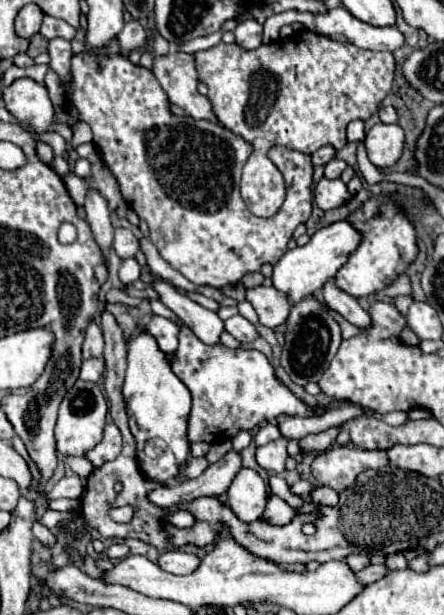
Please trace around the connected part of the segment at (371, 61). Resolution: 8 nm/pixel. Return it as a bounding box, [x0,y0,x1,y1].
[194,29,394,217]

